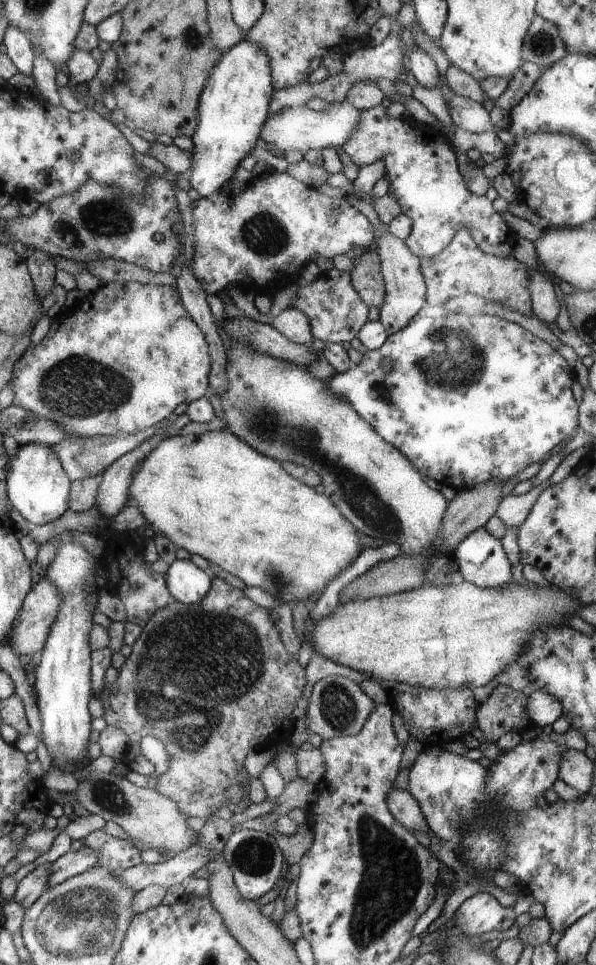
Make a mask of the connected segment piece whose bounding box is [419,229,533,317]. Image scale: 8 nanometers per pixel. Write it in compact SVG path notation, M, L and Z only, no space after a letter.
M460 230L445 250L432 258L423 257L419 264L427 289L425 300L429 305L443 306L451 298L474 294L526 317L533 315L528 268L524 268L524 264L520 264L512 255L485 254L474 232Z

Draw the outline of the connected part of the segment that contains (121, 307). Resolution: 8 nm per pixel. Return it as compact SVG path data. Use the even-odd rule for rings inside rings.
M110 281L101 284L96 292L85 294L82 299L78 299L68 312L61 314L61 322L58 326L52 326L49 333L34 348L26 349L26 352L14 365L10 384L14 386L14 404L29 409L37 416L55 421L72 436L93 438L117 433L133 434L158 425L174 415L178 404L192 402L206 395L210 385L210 373L212 373L212 358L205 331L185 309L179 290L174 285L142 284L138 281Z

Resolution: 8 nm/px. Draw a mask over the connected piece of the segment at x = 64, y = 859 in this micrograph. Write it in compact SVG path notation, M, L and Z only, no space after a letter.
M82 847L77 851L68 851L56 861L51 862L49 887L60 884L97 864L99 852L93 848Z

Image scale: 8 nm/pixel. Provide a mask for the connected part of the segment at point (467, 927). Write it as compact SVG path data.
M488 892L467 898L456 910L453 922L466 935L475 936L491 930L508 930L516 920L513 907L504 908Z

